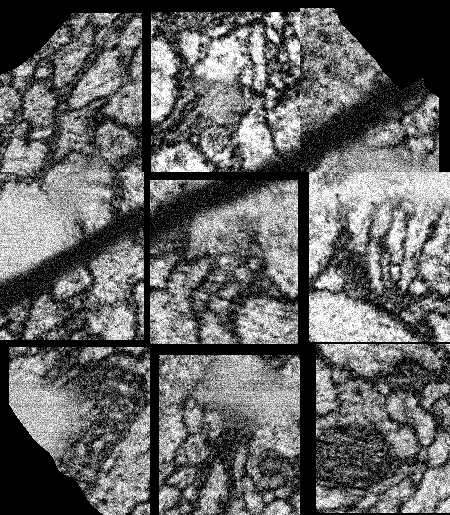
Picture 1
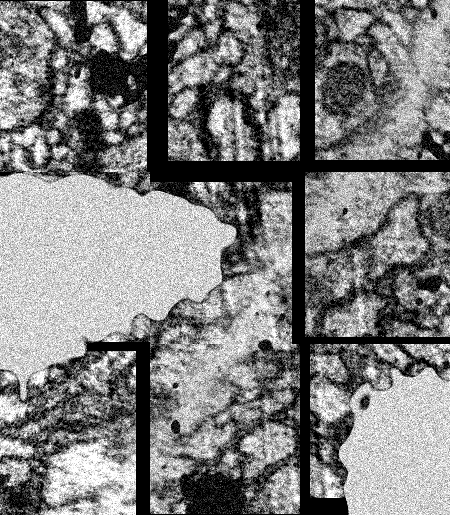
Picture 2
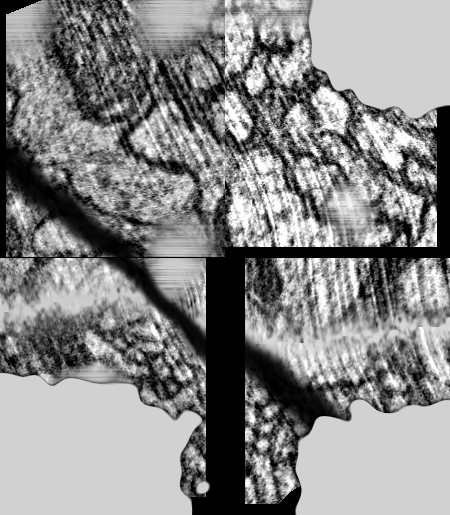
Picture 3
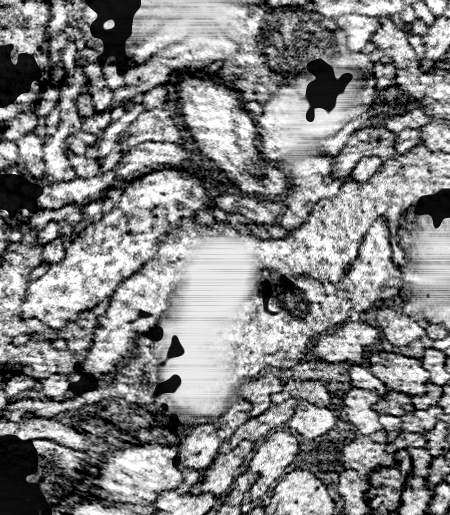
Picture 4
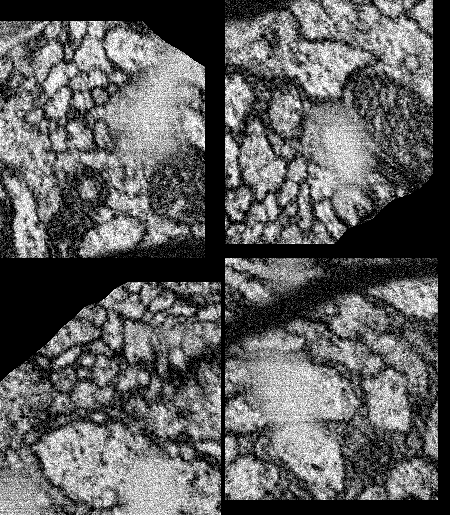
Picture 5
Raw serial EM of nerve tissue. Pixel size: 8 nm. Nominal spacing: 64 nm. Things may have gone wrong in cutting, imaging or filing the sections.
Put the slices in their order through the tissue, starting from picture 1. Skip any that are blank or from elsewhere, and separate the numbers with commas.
1, 3, 4, 2, 5

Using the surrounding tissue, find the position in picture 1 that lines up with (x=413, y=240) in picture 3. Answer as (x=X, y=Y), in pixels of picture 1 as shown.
(x=109, y=95)

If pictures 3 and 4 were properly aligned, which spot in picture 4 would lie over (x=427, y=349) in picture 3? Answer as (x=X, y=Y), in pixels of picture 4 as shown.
(x=60, y=424)

